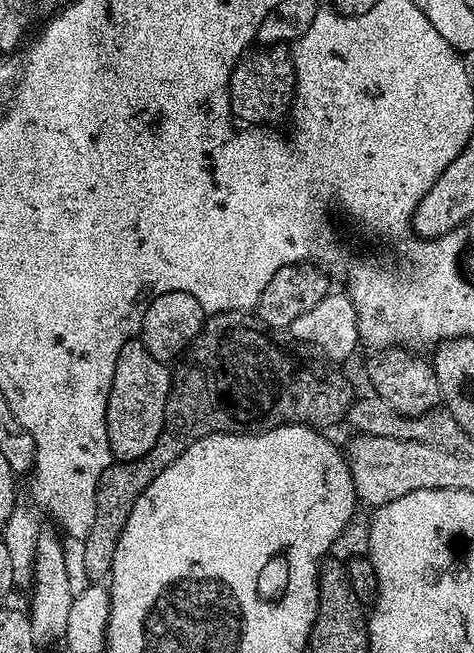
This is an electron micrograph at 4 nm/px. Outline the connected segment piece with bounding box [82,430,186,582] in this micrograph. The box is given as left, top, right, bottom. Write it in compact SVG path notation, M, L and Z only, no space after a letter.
M165 430L158 438L158 442L154 442L154 446L150 446L150 450L146 450L146 454L142 454L142 458L117 460L95 481L96 513L92 516L92 525L89 526L88 533L83 533L82 536L85 544L85 568L89 581L104 582L109 579L114 566L114 550L118 550L118 538L122 538L122 530L130 518L130 510L134 510L134 502L138 502L138 498L146 490L146 486L150 486L150 482L154 482L154 478L158 474L162 474L162 470L166 470L166 466L170 466L170 462L174 462L174 458L178 458L184 453L185 447L185 437L171 430Z

